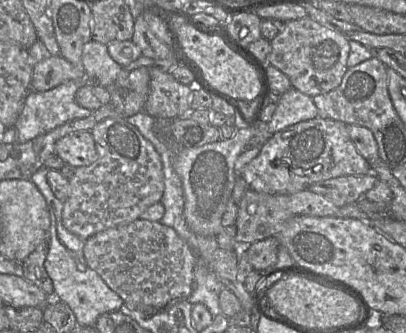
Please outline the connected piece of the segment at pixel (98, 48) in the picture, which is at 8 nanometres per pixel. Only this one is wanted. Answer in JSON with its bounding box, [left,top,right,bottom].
[81,40,123,87]

